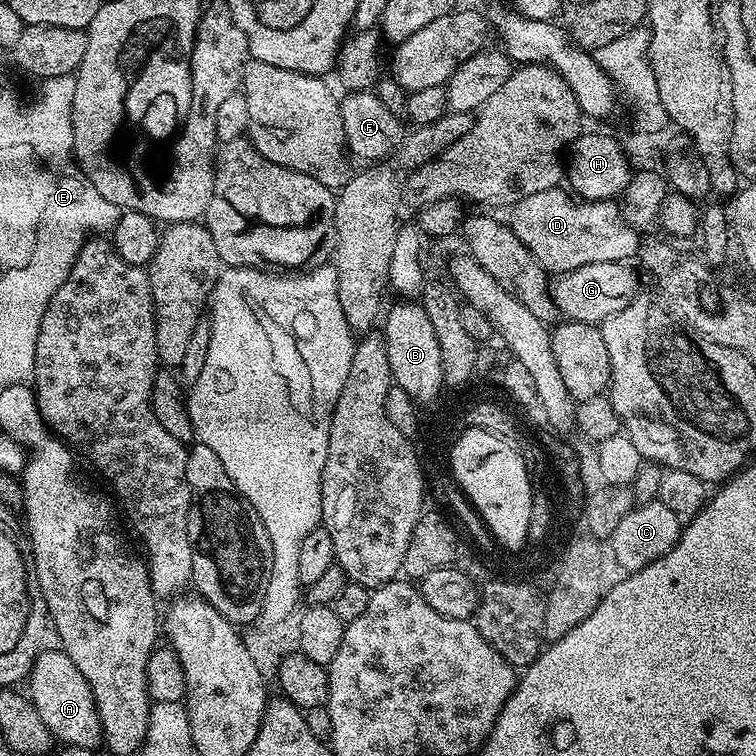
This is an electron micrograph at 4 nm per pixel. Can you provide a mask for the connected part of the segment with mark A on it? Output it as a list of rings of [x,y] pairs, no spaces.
[[[45,650],[34,662],[32,672],[26,681],[26,692],[38,710],[42,722],[51,730],[61,745],[73,744],[79,748],[95,749],[101,743],[100,719],[94,702],[94,694],[82,678],[82,670],[70,662],[62,650]]]

